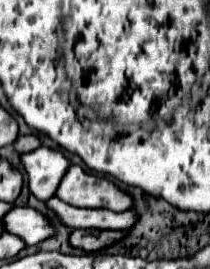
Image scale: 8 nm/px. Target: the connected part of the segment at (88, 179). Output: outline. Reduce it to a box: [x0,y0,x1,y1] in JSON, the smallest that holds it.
[57,166,131,212]

